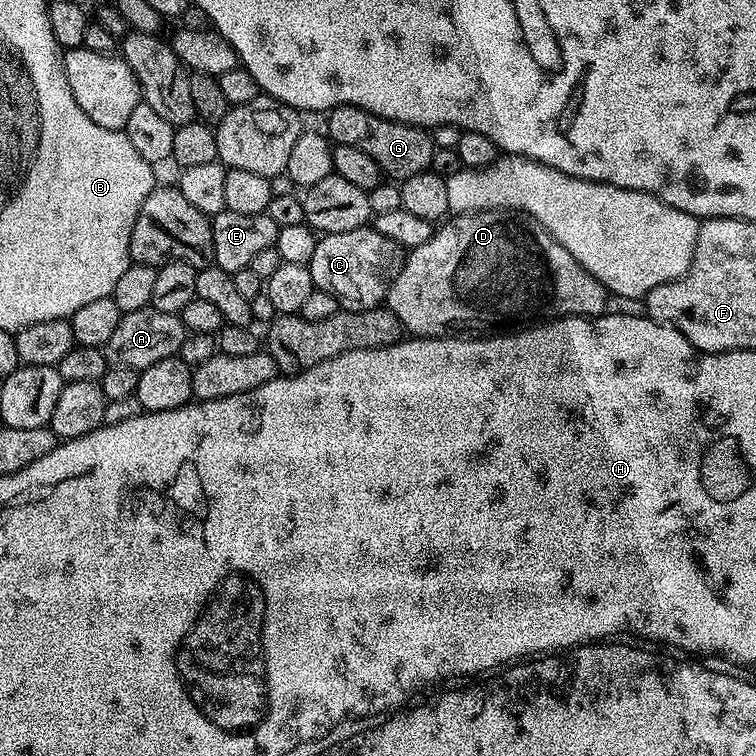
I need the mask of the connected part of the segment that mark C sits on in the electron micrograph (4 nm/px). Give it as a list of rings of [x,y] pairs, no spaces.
[[[365,226],[358,230],[346,230],[342,234],[324,234],[317,239],[314,246],[314,258],[310,258],[308,269],[312,275],[313,289],[334,294],[337,305],[346,312],[365,312],[371,308],[381,307],[385,303],[388,287],[400,272],[404,264],[405,253],[400,245],[390,238],[378,234],[374,226]]]

